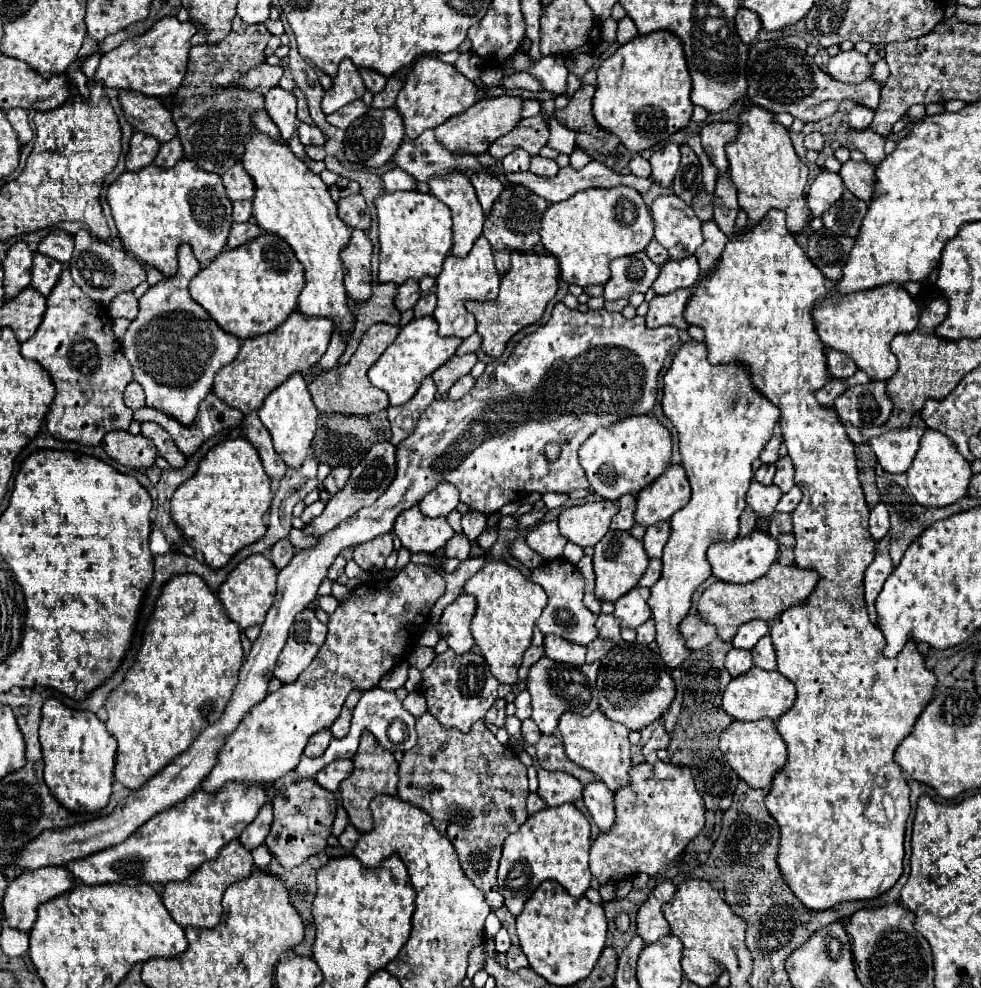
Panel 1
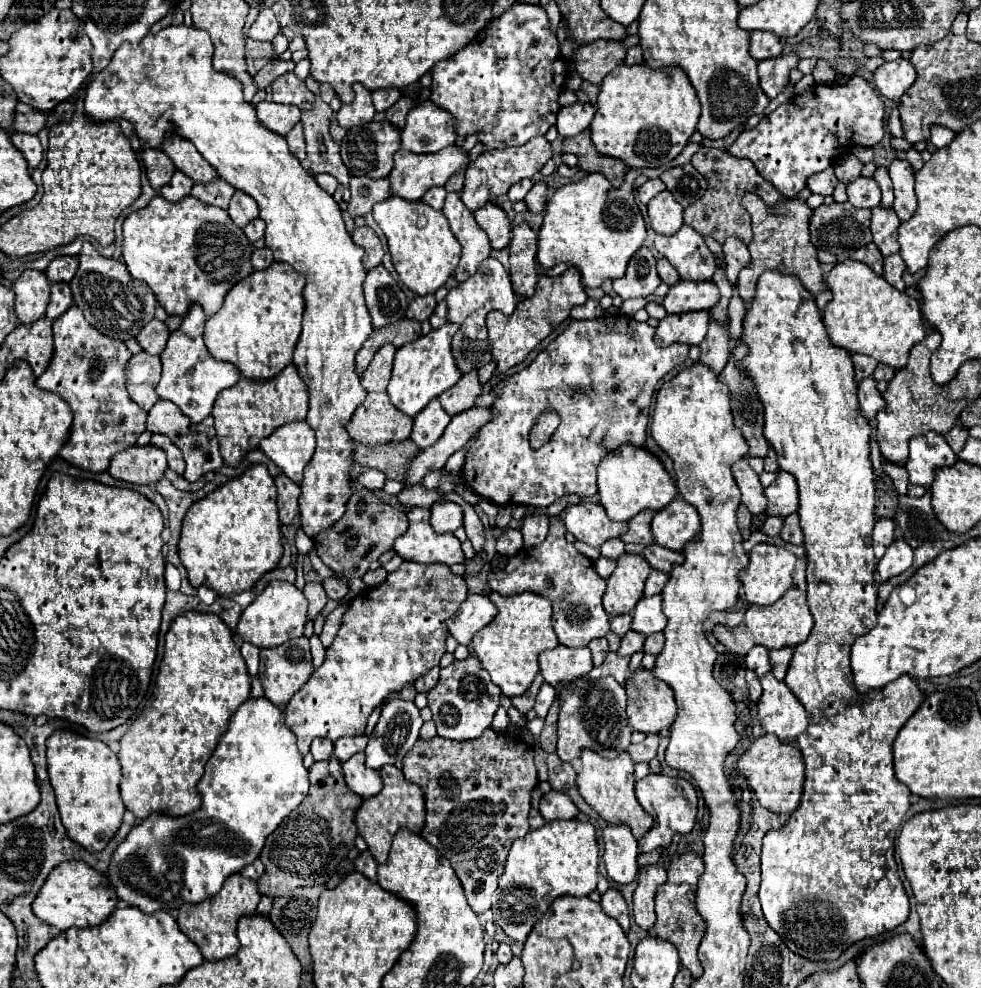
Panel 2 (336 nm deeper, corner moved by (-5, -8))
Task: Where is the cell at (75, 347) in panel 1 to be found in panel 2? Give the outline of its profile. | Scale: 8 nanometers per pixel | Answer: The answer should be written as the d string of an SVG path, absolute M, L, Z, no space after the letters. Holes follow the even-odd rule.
M75 304L63 316L53 320L53 338L53 358L47 370L37 378L37 386L59 394L71 406L75 416L69 440L59 454L77 468L105 472L109 460L117 452L133 446L139 434L145 432L147 412L129 398L125 388L123 370L131 352L121 340L109 338L93 328Z

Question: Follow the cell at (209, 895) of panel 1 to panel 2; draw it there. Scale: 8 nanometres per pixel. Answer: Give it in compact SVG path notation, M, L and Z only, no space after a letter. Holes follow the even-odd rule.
M233 874L225 880L217 896L211 896L209 900L203 900L201 904L183 904L179 908L177 922L181 932L199 946L205 960L221 960L225 956L229 958L239 950L237 920L245 914L255 914L259 900L261 900L261 894L257 890L257 882L241 874Z

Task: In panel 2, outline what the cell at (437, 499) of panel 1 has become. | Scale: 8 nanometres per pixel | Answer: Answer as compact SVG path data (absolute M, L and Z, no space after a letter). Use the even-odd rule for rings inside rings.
M439 500L431 506L431 526L443 534L443 532L455 532L463 526L463 510L459 504L449 500Z

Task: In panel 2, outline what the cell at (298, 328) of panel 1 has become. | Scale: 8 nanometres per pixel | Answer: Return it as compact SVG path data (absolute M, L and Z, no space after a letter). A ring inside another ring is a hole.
M295 364L285 366L277 378L257 382L251 378L241 378L235 386L223 390L213 406L213 420L215 420L215 430L221 446L221 456L229 466L239 466L241 458L259 446L259 442L269 436L275 428L303 420L307 416L307 406L309 406L309 392L303 376L299 374Z

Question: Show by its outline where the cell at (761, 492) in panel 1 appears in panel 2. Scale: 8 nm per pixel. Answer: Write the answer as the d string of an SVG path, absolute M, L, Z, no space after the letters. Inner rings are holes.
M739 460L737 464L733 464L733 476L737 480L737 486L741 488L741 502L747 506L747 510L751 514L763 514L767 508L767 500L763 494L765 488L749 462Z

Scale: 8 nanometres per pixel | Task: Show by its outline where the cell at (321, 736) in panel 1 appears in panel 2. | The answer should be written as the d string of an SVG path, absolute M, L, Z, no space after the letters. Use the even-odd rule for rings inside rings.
M315 738L311 744L311 754L315 760L327 760L333 754L333 742L325 740L325 738L321 738L321 740Z

